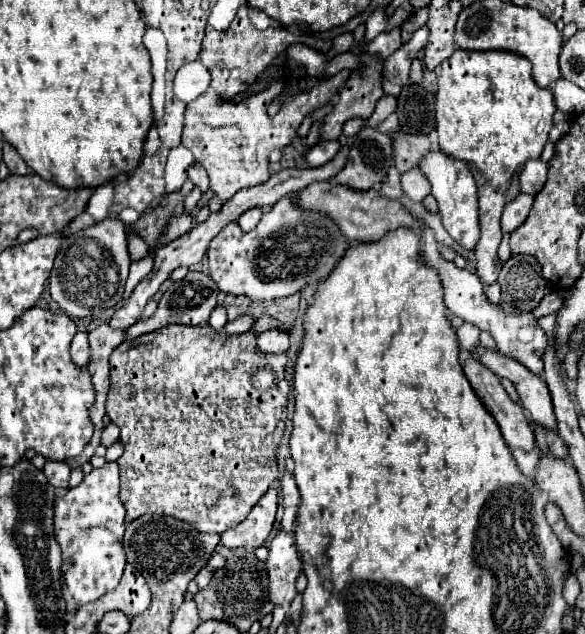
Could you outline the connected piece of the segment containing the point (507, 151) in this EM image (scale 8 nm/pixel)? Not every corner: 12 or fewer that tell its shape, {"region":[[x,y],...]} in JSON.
{"region":[[466,51],[440,65],[440,149],[478,187],[482,283],[500,217],[556,111],[530,61]]}

